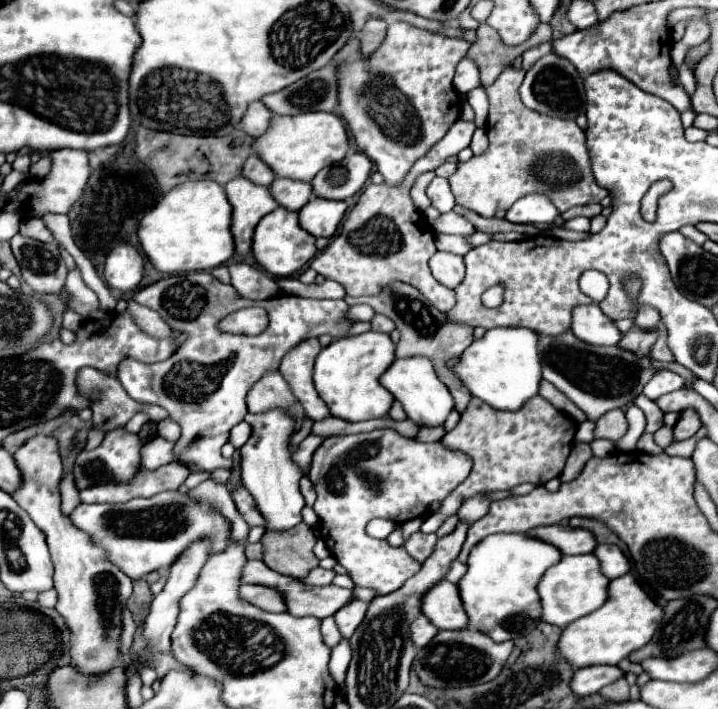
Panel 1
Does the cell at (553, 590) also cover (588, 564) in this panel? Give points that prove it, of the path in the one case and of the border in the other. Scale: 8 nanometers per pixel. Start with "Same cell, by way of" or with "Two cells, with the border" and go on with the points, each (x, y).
Same cell, by way of (553, 583)

